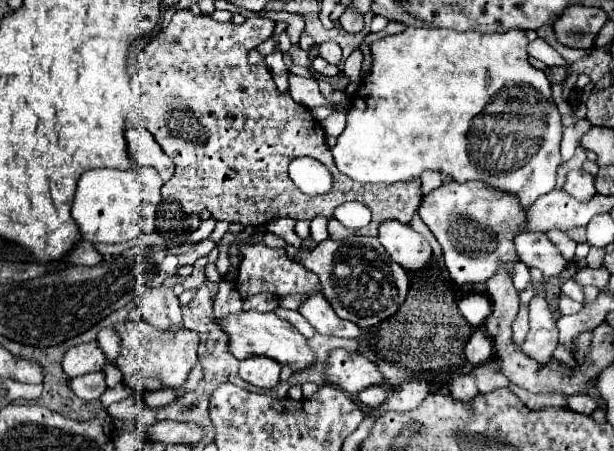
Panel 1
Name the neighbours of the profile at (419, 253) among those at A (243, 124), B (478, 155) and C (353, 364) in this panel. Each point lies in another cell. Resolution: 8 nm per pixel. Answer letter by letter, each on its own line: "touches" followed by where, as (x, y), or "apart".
A: touches (392, 219)
B: apart
C: apart

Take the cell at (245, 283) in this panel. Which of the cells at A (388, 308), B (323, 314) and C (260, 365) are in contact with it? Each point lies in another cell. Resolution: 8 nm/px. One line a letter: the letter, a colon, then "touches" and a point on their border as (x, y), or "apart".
A: touches (304, 267)
B: touches (312, 294)
C: apart

